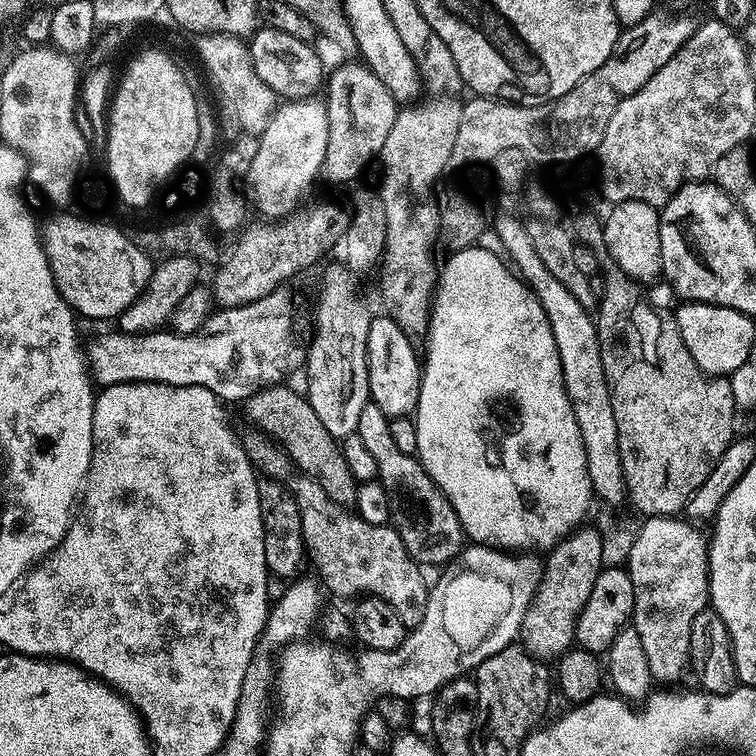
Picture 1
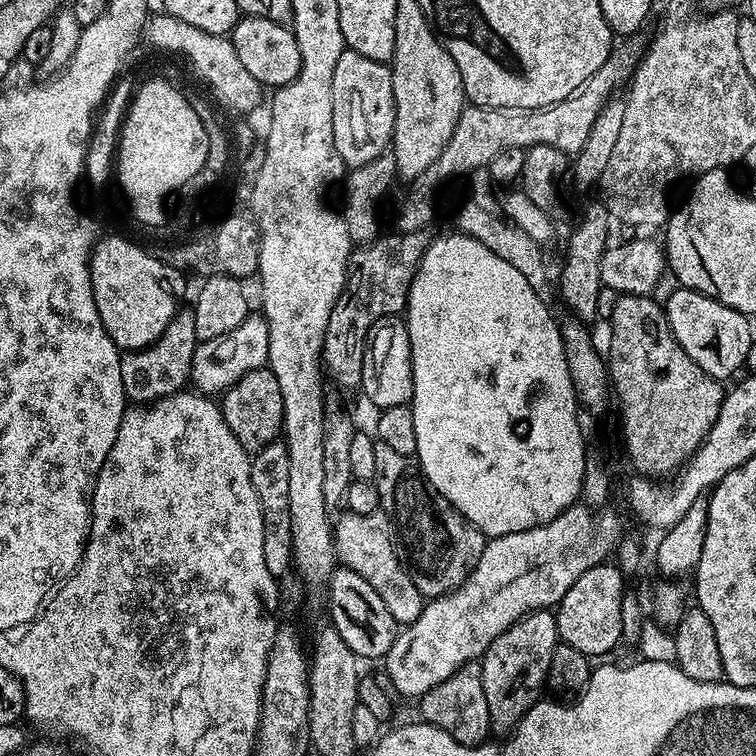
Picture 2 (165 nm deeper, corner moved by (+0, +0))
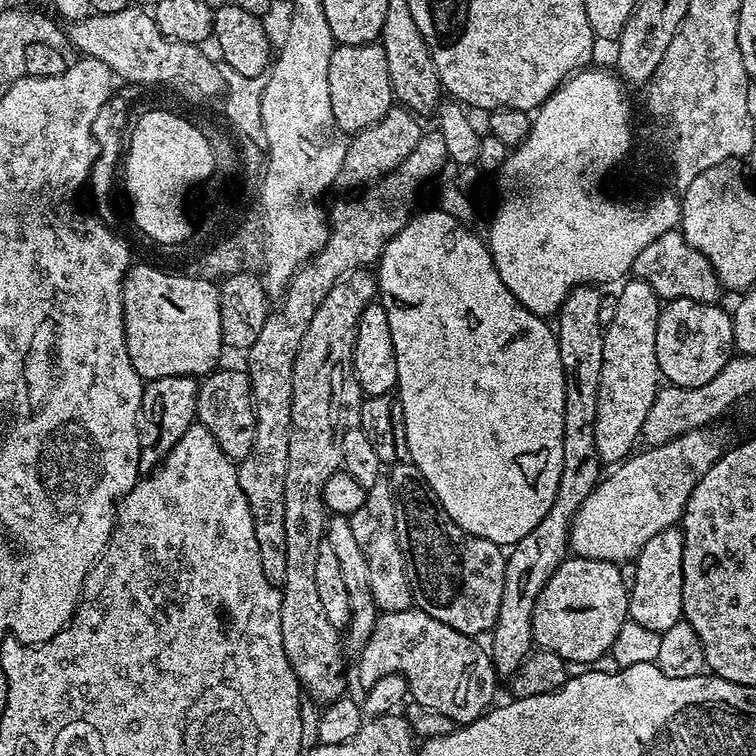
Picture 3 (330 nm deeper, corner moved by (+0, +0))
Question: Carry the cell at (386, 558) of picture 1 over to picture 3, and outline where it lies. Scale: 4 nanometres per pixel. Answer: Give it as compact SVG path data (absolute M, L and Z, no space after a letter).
M380 478L376 484L366 489L362 506L354 510L350 519L354 539L366 554L366 566L370 566L372 601L377 609L380 612L397 612L413 607L412 581L408 579L408 564L398 542L396 499L387 479Z

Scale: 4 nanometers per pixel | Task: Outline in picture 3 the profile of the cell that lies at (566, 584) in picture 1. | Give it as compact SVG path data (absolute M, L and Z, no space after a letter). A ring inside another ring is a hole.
M628 278L617 298L614 322L604 328L604 365L601 370L596 441L601 461L623 462L641 439L646 416L662 387L658 366L658 320L662 301L650 282ZM633 447L633 448L632 448Z

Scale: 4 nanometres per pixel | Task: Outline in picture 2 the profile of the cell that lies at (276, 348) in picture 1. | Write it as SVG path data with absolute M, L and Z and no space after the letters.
M249 314L241 324L234 326L234 330L230 330L230 334L197 343L192 359L191 387L201 394L227 392L231 384L238 382L238 378L242 378L250 370L258 370L267 365L269 346L268 323L263 315Z

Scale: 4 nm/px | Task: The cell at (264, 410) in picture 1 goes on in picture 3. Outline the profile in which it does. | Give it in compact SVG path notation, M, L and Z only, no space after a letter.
M221 367L199 381L200 393L196 414L199 423L214 434L214 440L234 462L242 461L254 446L256 407L252 404L252 383L247 371Z

